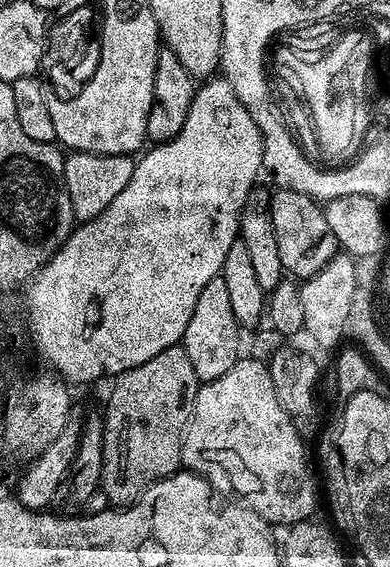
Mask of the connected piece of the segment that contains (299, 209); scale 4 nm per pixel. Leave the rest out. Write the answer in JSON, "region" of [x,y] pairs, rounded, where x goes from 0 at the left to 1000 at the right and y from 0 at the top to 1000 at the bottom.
{"region":[[[713,333],[692,351],[697,400],[708,407],[708,436],[718,441],[718,464],[746,490],[782,492],[810,485],[872,441],[851,400],[841,400],[836,370],[803,347],[769,337]]]}

